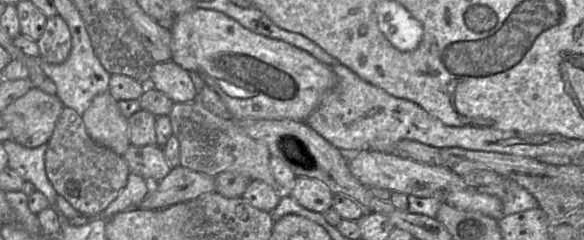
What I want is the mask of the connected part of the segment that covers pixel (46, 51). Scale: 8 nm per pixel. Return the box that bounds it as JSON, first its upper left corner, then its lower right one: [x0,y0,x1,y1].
[37,16,72,64]

